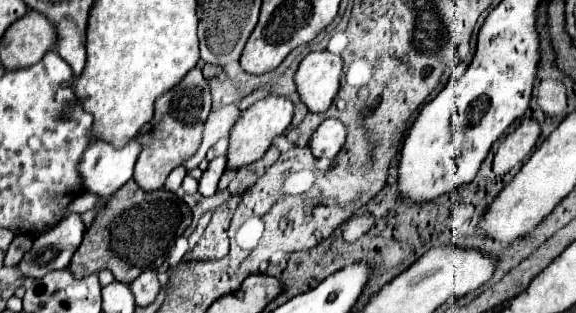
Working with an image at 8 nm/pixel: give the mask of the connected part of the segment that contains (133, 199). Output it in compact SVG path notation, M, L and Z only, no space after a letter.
M128 180L118 192L114 192L106 206L98 210L68 268L74 278L98 274L100 270L108 268L118 282L130 284L144 270L156 268L166 260L174 240L184 234L190 222L192 214L176 194L164 188L144 192L134 180Z

